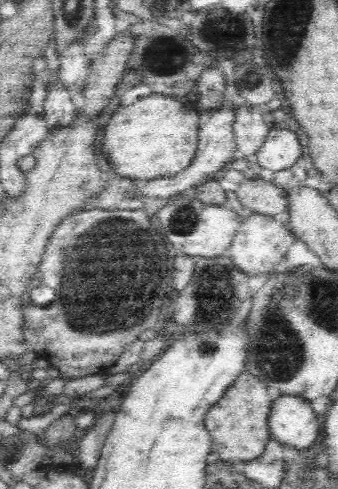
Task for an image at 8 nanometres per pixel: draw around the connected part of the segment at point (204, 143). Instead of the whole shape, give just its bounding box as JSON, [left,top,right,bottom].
[135,99,236,199]

